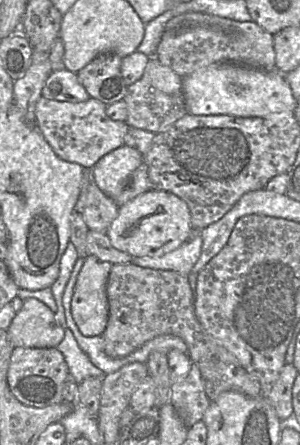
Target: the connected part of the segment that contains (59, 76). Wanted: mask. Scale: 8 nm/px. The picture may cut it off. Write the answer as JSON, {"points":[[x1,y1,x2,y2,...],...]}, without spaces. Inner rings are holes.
{"points":[[66,69,53,71,49,75,43,86,41,96,71,103,84,102,90,98,77,74]]}

